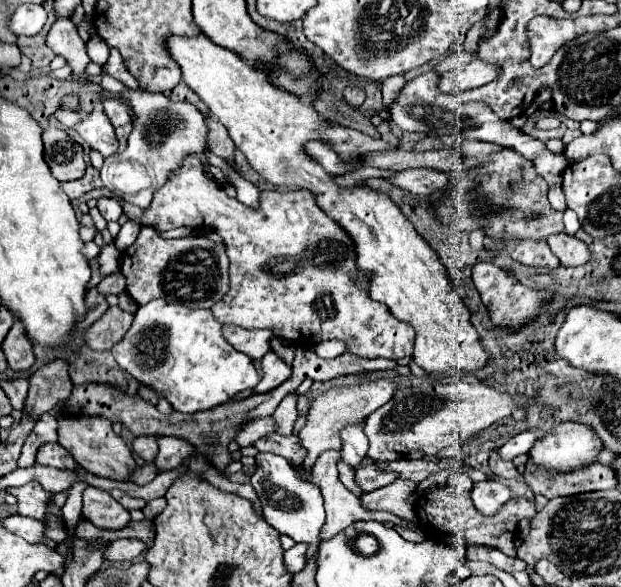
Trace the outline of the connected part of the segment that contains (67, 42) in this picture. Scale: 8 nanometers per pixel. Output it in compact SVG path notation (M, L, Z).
M61 19L61 21L53 23L53 27L47 35L47 47L55 55L61 55L67 61L73 75L77 75L81 83L89 83L85 69L91 63L91 59L87 55L85 41L79 37L71 19L65 19L65 21Z

